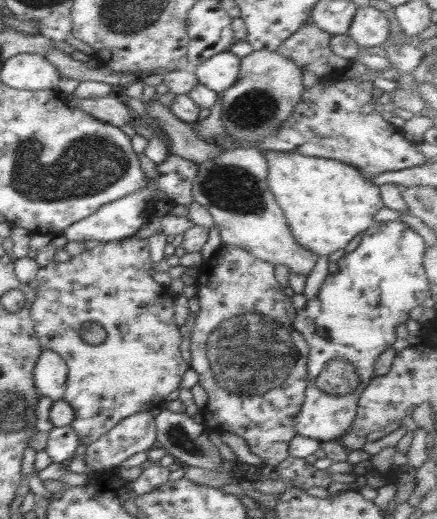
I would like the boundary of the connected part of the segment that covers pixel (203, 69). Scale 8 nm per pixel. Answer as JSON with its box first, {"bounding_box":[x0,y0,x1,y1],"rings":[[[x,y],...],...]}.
{"bounding_box":[192,52,241,93],"rings":[[[221,52],[192,67],[199,82],[216,93],[225,92],[239,78],[241,58],[231,52]]]}

